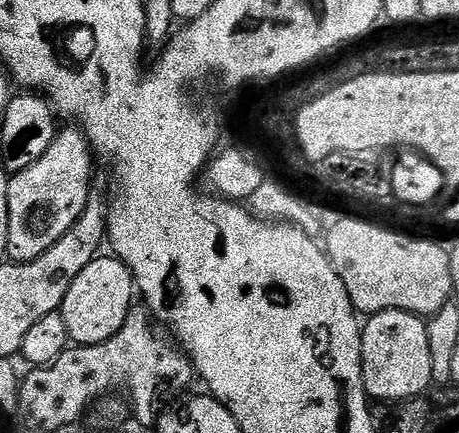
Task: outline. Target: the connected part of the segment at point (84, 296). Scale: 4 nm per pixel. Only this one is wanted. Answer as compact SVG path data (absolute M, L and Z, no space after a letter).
M97 257L92 263L85 265L85 269L77 273L77 281L69 285L69 293L65 293L61 314L72 344L88 347L109 341L109 337L116 335L125 325L136 302L137 288L131 270L120 259L103 258Z

